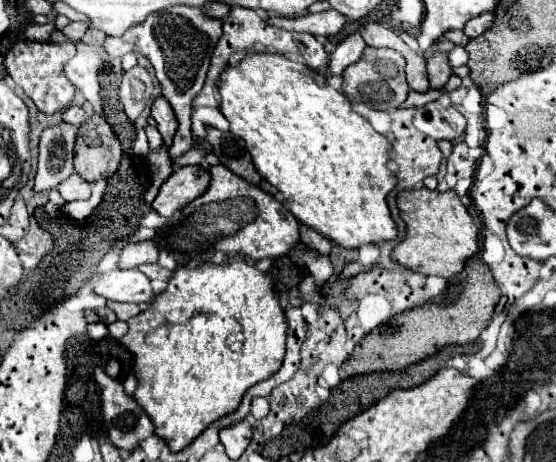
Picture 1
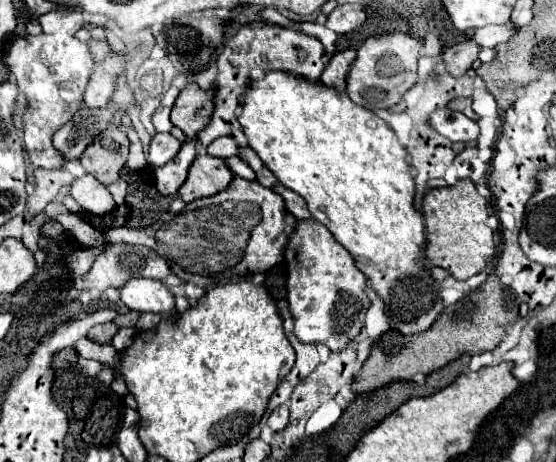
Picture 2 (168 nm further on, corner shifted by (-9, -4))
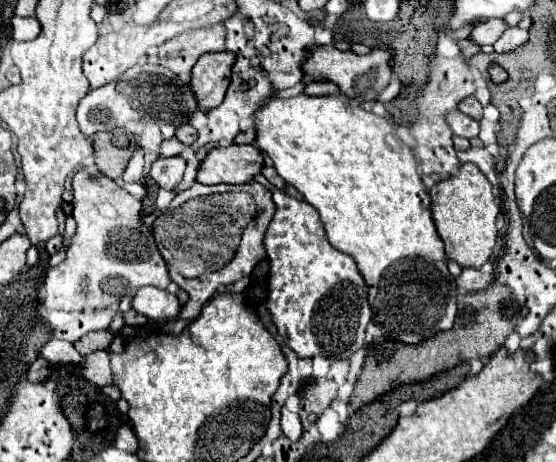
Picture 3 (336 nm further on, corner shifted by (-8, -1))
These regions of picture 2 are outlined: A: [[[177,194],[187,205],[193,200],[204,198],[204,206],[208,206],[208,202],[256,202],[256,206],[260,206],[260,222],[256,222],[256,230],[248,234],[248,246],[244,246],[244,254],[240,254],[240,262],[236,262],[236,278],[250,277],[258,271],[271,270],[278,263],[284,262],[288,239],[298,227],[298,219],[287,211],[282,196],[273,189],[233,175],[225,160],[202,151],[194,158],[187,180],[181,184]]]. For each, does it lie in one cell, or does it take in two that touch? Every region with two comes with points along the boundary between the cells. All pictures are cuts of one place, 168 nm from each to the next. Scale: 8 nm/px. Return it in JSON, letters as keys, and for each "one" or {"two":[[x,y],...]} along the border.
{"A":{"two":[[233,175],[224,189],[204,198]]}}

